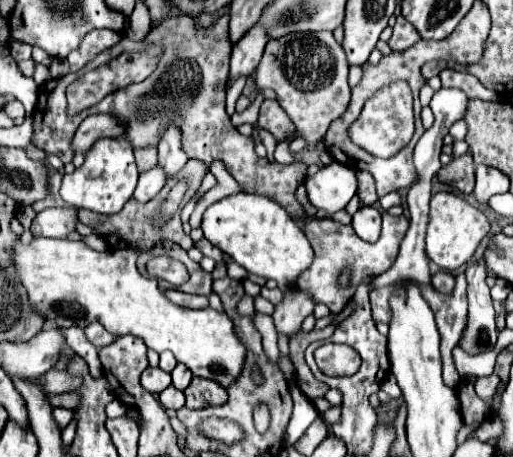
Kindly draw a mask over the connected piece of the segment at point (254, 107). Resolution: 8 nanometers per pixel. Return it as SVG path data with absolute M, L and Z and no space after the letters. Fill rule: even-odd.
M258 93L255 101L253 101L247 109L245 109L243 112L240 113L235 112L231 116L232 125L234 125L235 127L238 127L245 123L254 125L258 120L259 116L258 111L260 109L262 101L264 101L264 97L260 93Z

